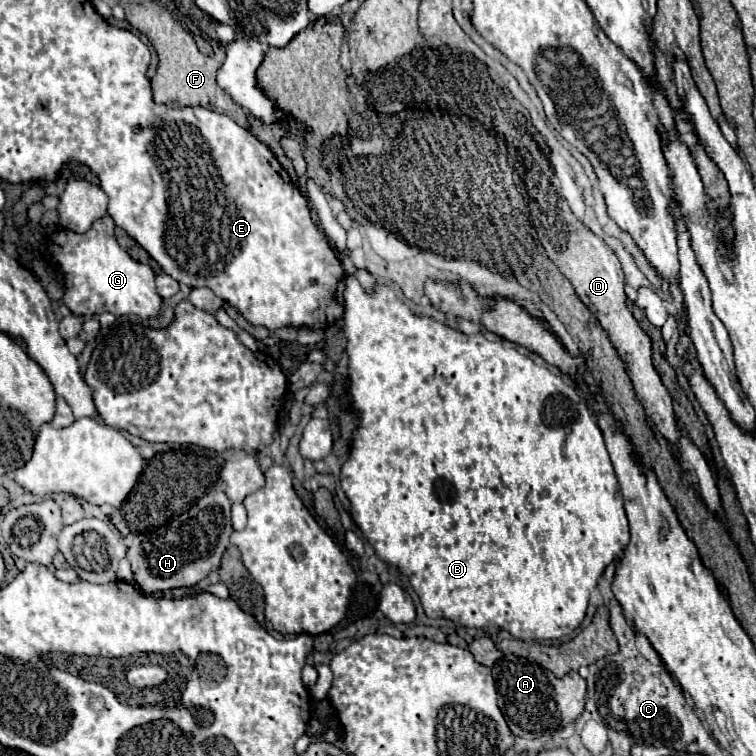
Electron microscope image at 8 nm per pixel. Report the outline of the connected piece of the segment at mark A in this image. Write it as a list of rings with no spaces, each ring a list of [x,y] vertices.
[[[504,656],[492,666],[492,676],[494,676],[496,688],[498,688],[498,706],[514,736],[540,738],[542,734],[552,732],[552,726],[565,726],[559,731],[564,731],[568,740],[578,738],[582,744],[580,739],[582,729],[578,730],[576,727],[576,718],[584,710],[586,682],[584,682],[584,678],[580,678],[578,672],[568,672],[560,680],[550,670],[546,670],[534,662],[528,662],[518,656]]]

